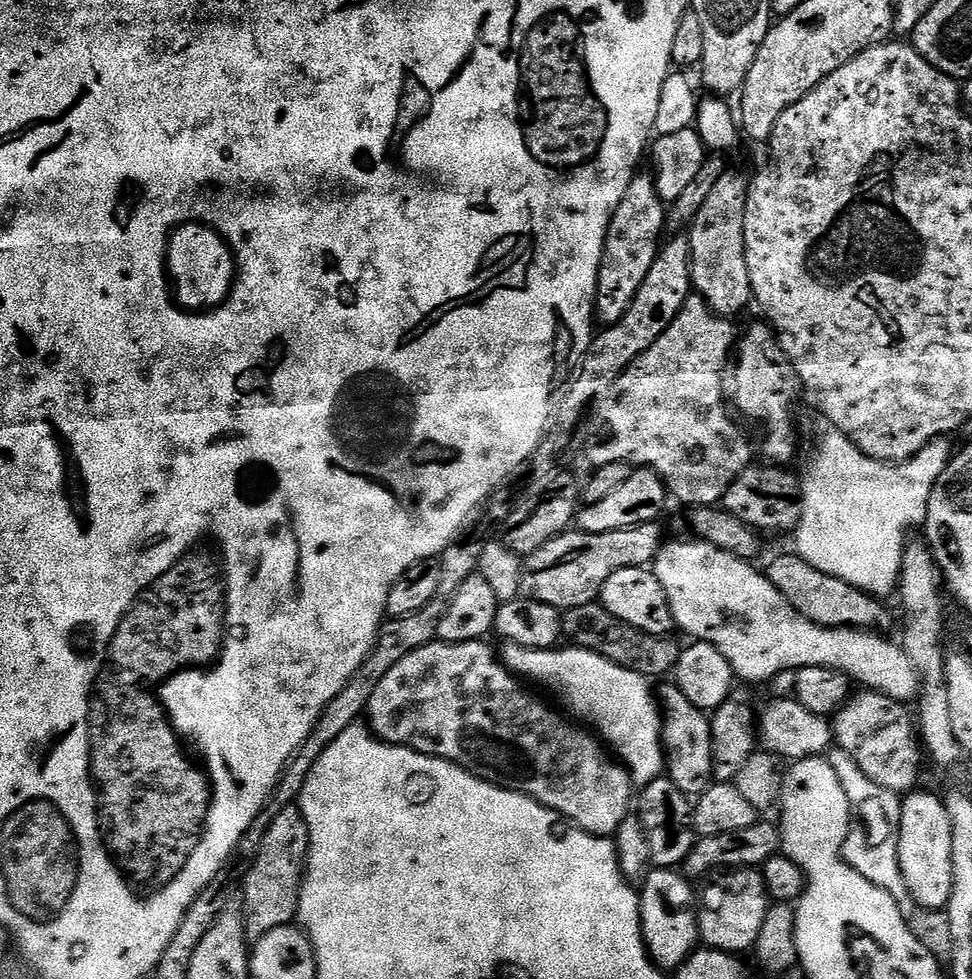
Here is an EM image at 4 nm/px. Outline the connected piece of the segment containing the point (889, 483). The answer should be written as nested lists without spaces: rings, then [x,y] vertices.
[[[827,430],[816,444],[816,453],[808,464],[808,477],[802,480],[802,518],[794,533],[796,539],[795,555],[801,556],[810,566],[842,578],[864,592],[871,592],[877,598],[887,597],[887,592],[900,583],[900,571],[904,558],[904,545],[909,543],[911,528],[919,529],[928,513],[930,494],[938,478],[946,470],[953,455],[951,439],[931,440],[917,456],[903,462],[885,462],[870,458],[850,438],[841,432]]]

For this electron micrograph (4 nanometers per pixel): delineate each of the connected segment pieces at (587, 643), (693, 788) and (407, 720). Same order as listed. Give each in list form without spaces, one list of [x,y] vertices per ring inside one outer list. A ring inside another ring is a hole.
[[[593,602],[586,606],[569,608],[563,613],[564,636],[567,637],[575,647],[585,648],[588,652],[598,654],[626,670],[630,670],[639,676],[655,678],[664,676],[675,669],[678,658],[682,651],[682,644],[672,640],[671,635],[655,636],[646,634],[610,614],[610,610],[604,608],[603,603]]]
[[[664,682],[658,688],[658,703],[662,713],[662,727],[666,745],[666,775],[689,798],[698,798],[714,780],[712,755],[712,721],[705,709],[694,706],[674,682]]]
[[[484,640],[461,644],[433,642],[406,654],[402,662],[390,666],[386,678],[378,682],[370,698],[366,724],[379,740],[412,748],[423,756],[449,760],[471,772],[477,780],[489,780],[499,788],[524,793],[529,800],[538,801],[589,836],[611,837],[633,811],[632,776],[623,763],[609,755],[605,745],[587,727],[573,722],[567,715],[559,716],[519,683],[523,684],[504,665],[497,649],[495,652]]]

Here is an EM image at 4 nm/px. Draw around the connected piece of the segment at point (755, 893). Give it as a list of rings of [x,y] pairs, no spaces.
[[[729,868],[713,875],[708,882],[704,893],[701,891],[698,896],[696,922],[700,926],[699,939],[707,947],[717,948],[720,952],[751,953],[758,942],[758,934],[762,934],[762,922],[766,922],[770,907],[763,871]]]

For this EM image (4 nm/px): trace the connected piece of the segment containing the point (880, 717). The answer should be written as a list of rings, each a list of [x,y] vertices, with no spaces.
[[[860,690],[852,694],[831,717],[834,744],[844,756],[853,760],[866,778],[886,791],[907,794],[920,780],[922,744],[914,716],[907,712],[901,701],[881,692]]]

